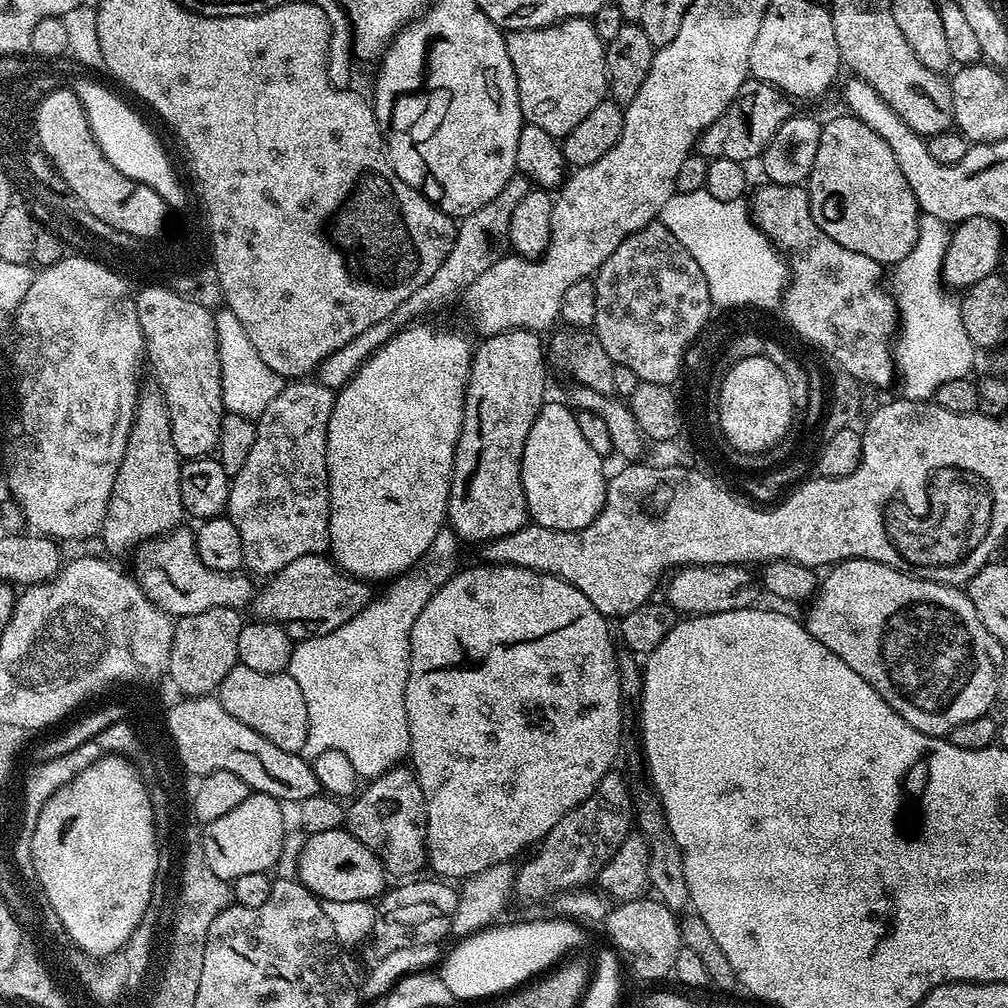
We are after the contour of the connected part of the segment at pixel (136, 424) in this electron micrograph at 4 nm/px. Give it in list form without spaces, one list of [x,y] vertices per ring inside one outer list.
[[[151,387],[139,389],[126,454],[122,466],[118,466],[106,506],[102,537],[112,552],[124,552],[154,536],[165,535],[186,516],[180,489],[182,458],[174,446],[174,434],[170,434],[170,410],[166,410],[166,398],[159,387]]]

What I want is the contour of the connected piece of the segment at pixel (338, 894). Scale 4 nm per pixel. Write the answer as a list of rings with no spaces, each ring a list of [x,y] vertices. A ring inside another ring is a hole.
[[[347,827],[326,830],[322,834],[308,836],[305,841],[300,848],[300,857],[296,860],[295,875],[300,883],[309,888],[321,901],[372,902],[385,891],[383,888],[386,873],[379,856],[366,846],[362,846],[358,838],[348,833]]]

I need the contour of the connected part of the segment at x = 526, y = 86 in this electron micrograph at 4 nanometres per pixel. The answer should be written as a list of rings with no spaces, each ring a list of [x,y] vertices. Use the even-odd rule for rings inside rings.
[[[575,16],[548,28],[523,28],[504,37],[514,66],[525,121],[542,126],[546,134],[562,138],[609,95],[605,41],[598,38],[591,19]]]

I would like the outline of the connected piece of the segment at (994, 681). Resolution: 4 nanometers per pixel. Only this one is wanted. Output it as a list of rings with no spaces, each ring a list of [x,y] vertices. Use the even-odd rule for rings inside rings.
[[[845,560],[835,565],[829,572],[832,573],[825,580],[823,577],[819,581],[818,591],[807,605],[808,617],[803,617],[802,620],[804,627],[813,638],[822,642],[822,646],[826,646],[826,650],[838,654],[838,658],[842,658],[842,662],[846,662],[846,666],[850,666],[854,674],[862,674],[862,678],[866,678],[866,682],[870,682],[870,686],[878,690],[881,698],[907,724],[914,726],[914,730],[926,733],[927,736],[944,738],[954,726],[962,722],[970,722],[970,718],[989,715],[988,707],[998,700],[998,656],[992,653],[993,638],[987,632],[986,626],[982,626],[982,621],[978,619],[978,614],[974,611],[974,602],[970,602],[967,591],[960,589],[959,592],[958,589],[951,588],[948,584],[939,584],[936,580],[919,580],[916,577],[919,575],[891,568],[889,564],[875,564],[873,560]]]

